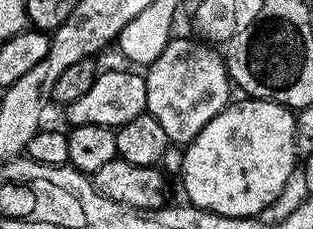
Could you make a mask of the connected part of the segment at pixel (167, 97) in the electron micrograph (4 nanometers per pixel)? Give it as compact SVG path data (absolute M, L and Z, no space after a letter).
M172 37L163 52L144 71L147 84L148 114L159 120L163 132L167 132L170 143L188 144L211 119L230 105L229 88L231 81L225 59L217 54L212 45L196 37Z

